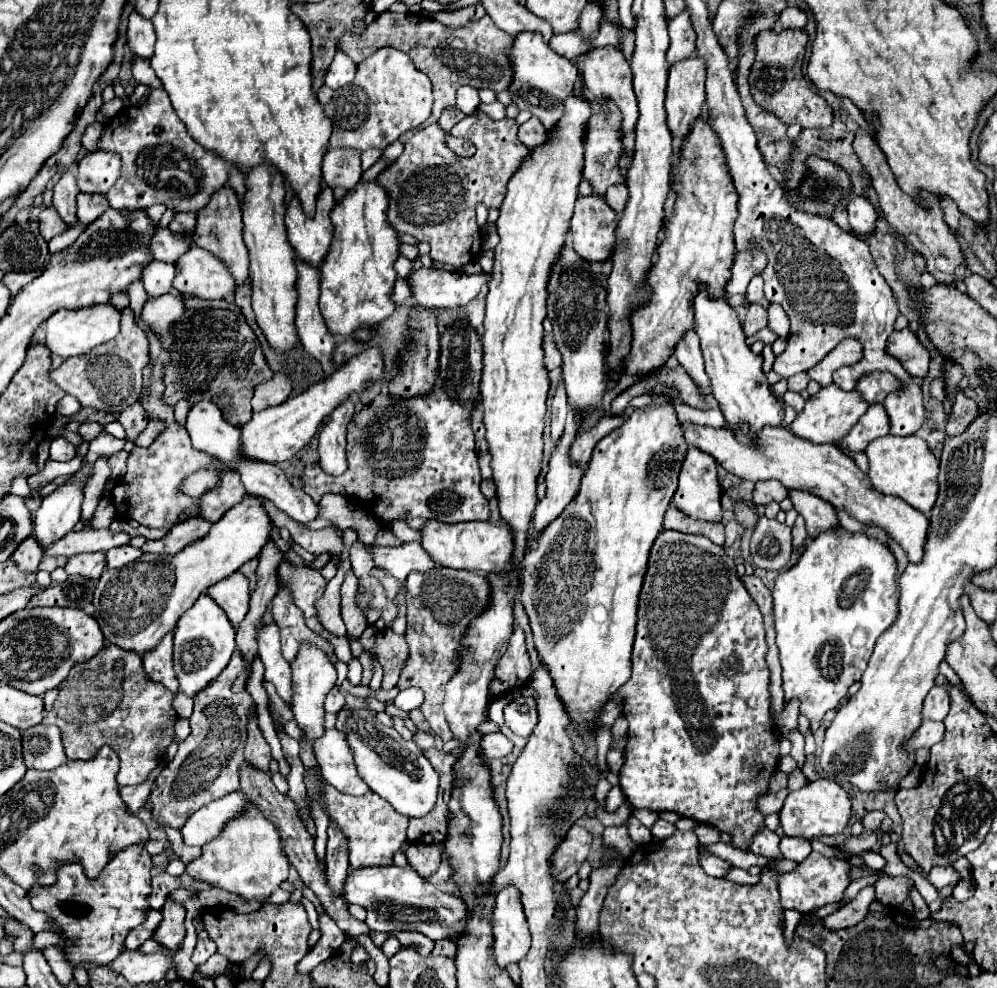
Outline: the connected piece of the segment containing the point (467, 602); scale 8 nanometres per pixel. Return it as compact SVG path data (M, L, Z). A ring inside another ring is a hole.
M432 569L432 573L414 573L406 579L406 641L408 641L408 661L400 671L398 687L416 685L424 691L422 713L430 723L432 731L442 737L442 741L450 741L452 733L442 713L444 701L444 685L458 669L458 649L460 637L470 623L486 605L488 605L488 581L482 575L472 571L458 569Z

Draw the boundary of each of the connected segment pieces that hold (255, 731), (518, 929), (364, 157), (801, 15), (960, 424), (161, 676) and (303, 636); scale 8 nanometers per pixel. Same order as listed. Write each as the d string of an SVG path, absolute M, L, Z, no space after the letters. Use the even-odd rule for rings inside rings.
M250 719L250 723L248 723L248 743L246 743L244 755L246 755L246 761L254 769L258 769L262 773L268 773L270 771L268 769L268 763L272 759L270 747L268 747L266 739L262 737L262 733L260 733L260 729L256 725L256 719Z
M506 885L496 895L492 933L496 963L502 969L508 963L518 963L530 949L530 933L520 905L520 893L514 885Z
M368 149L361 154L361 167L363 171L369 169L378 159L380 159L380 149Z
M786 7L780 13L780 25L782 29L802 29L806 25L806 13L802 9Z
M958 391L954 397L954 405L946 423L946 433L950 437L956 437L960 433L964 433L964 429L968 429L968 425L980 415L980 409L976 405L974 399L970 399L966 393Z
M166 633L164 641L156 645L156 649L150 649L144 659L144 671L150 679L160 681L170 691L178 691L178 679L172 669L172 637L174 633Z
M280 589L276 593L276 597L272 599L272 617L274 617L274 623L282 629L282 653L288 663L292 663L296 659L296 653L300 651L300 645L304 641L324 649L324 653L328 653L328 657L334 655L332 645L306 625L304 613L294 605L294 601L286 589Z

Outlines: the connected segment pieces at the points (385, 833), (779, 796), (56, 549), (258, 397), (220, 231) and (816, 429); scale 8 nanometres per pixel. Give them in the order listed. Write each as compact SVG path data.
M320 767L306 769L306 773L312 773L320 779L320 801L322 809L328 813L328 819L338 825L338 829L346 835L348 841L348 861L350 867L376 867L376 865L392 865L394 853L400 849L400 845L406 841L406 827L408 817L396 813L388 801L384 801L376 793L366 793L360 797L342 795L332 785L328 785L320 773Z
M783 789L777 793L766 794L757 800L757 808L760 812L767 816L772 813L778 813L784 803L784 799L789 794L788 789Z
M110 529L72 531L72 533L64 535L60 541L56 541L56 545L48 545L48 549L44 549L44 555L72 557L76 553L108 551L112 547L120 547L120 545L128 545L128 543L130 543L130 535L124 531L118 531L118 533L114 533Z
M274 373L272 379L262 381L254 389L252 409L262 411L274 405L282 405L292 393L292 377L286 373Z
M232 187L218 189L208 205L198 211L198 223L194 229L194 243L202 249L208 249L216 257L224 259L230 267L230 273L234 275L236 283L240 285L248 277L248 251L242 241L242 213L240 213L240 201Z
M832 383L832 385L824 387L818 395L814 395L806 401L804 411L794 419L792 425L788 425L788 429L796 437L812 441L812 443L838 443L838 441L842 441L842 437L848 435L852 425L856 425L856 421L864 415L866 409L868 409L868 403L858 393L854 393L854 391L846 393Z

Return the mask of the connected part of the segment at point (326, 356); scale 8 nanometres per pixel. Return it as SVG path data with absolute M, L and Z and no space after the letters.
M296 259L296 271L298 271L298 281L296 281L296 291L298 291L298 303L296 303L296 329L302 347L316 357L324 373L330 375L334 371L332 367L332 351L338 343L336 337L332 337L324 325L324 319L318 311L318 281L320 281L320 271L314 265L308 265L302 259Z

